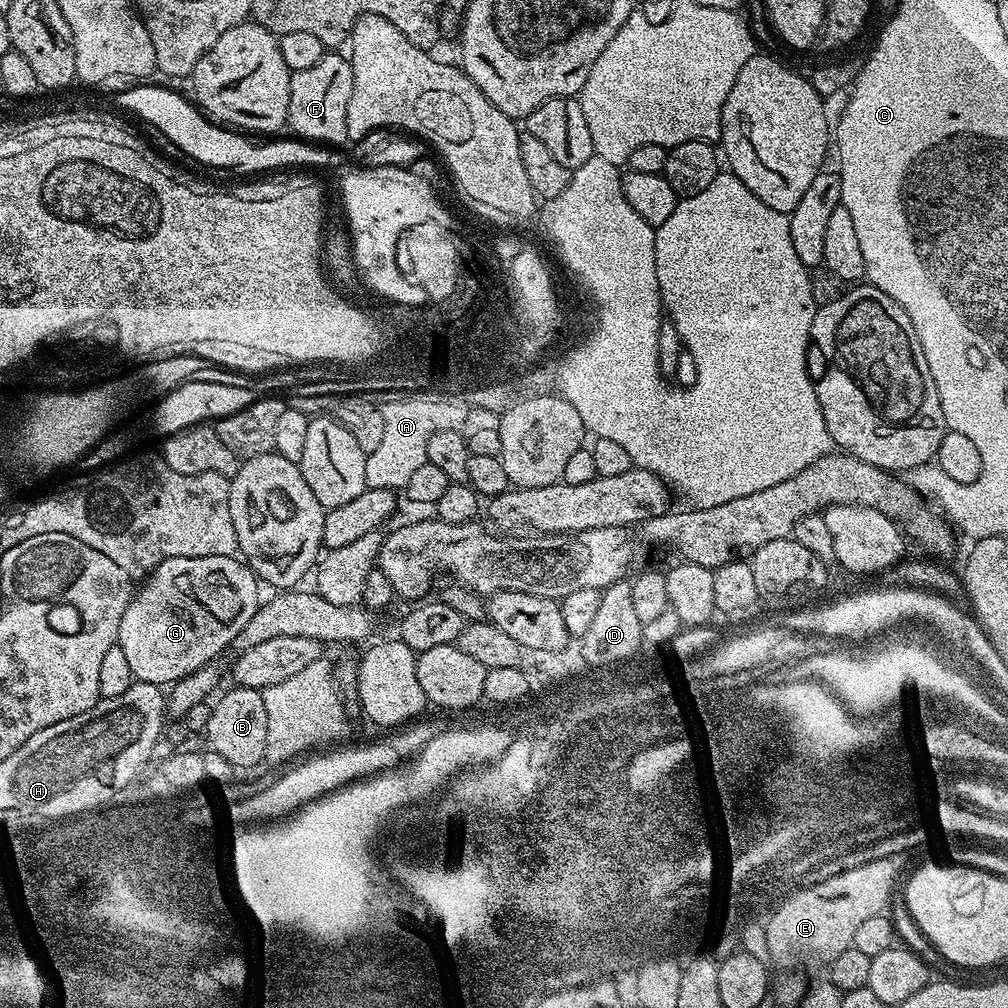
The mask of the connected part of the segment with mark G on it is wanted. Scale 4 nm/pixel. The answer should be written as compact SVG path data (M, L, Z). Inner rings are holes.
M203 556L202 558L166 558L137 587L126 606L120 623L118 641L133 677L142 684L171 686L194 674L202 666L213 663L222 652L227 653L234 638L262 603L261 581L255 572L236 556Z

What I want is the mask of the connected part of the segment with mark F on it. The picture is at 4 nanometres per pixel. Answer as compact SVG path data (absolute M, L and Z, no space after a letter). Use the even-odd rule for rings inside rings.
M336 50L325 51L324 56L318 58L315 66L292 73L287 127L293 128L296 131L293 133L302 141L315 142L321 146L347 145L349 143L348 131L346 130L346 110L350 110L350 94L354 90L354 70L351 59L347 55L339 56L340 54Z

